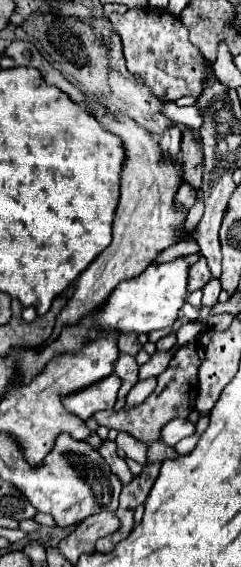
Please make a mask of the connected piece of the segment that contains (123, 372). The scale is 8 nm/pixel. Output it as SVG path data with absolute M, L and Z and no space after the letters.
M121 355L115 363L113 363L113 373L123 381L117 399L125 399L127 391L137 383L137 375L139 375L139 365L135 361L135 357L131 355Z

